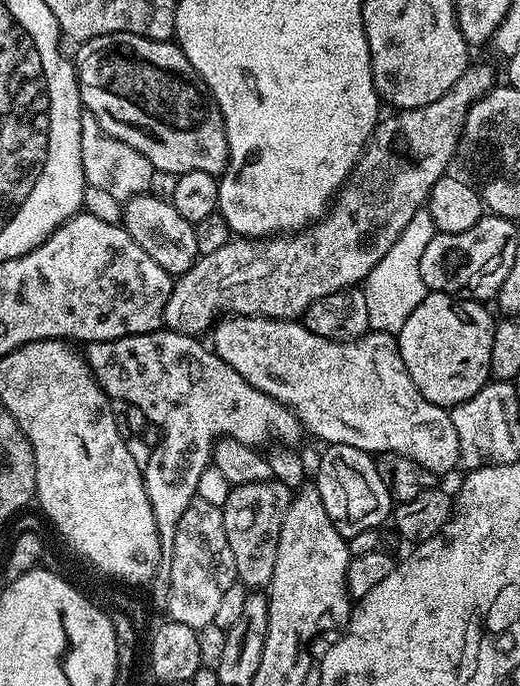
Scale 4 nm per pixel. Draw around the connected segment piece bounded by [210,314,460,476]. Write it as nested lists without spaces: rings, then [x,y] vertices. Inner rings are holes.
[[[225,315],[223,318],[217,319],[214,327],[211,329],[210,347],[216,353],[218,358],[222,358],[222,362],[226,362],[226,366],[230,366],[234,370],[238,370],[238,374],[242,374],[242,378],[246,378],[246,382],[250,386],[254,386],[258,390],[262,390],[262,394],[270,394],[270,398],[274,398],[278,402],[282,402],[287,408],[293,412],[309,437],[317,436],[318,439],[324,440],[325,445],[341,444],[342,446],[354,446],[363,452],[371,452],[379,454],[381,452],[392,452],[402,454],[404,457],[410,458],[414,462],[418,462],[424,469],[430,470],[437,476],[443,476],[448,473],[454,466],[459,465],[460,451],[458,450],[458,434],[455,433],[454,422],[451,413],[437,404],[431,403],[423,398],[421,391],[418,390],[405,370],[405,363],[402,362],[400,345],[397,337],[393,333],[367,331],[364,335],[359,336],[357,340],[331,340],[330,338],[322,338],[312,333],[309,328],[305,328],[303,323],[296,320],[275,320],[274,318],[266,318],[265,316],[233,316]]]

